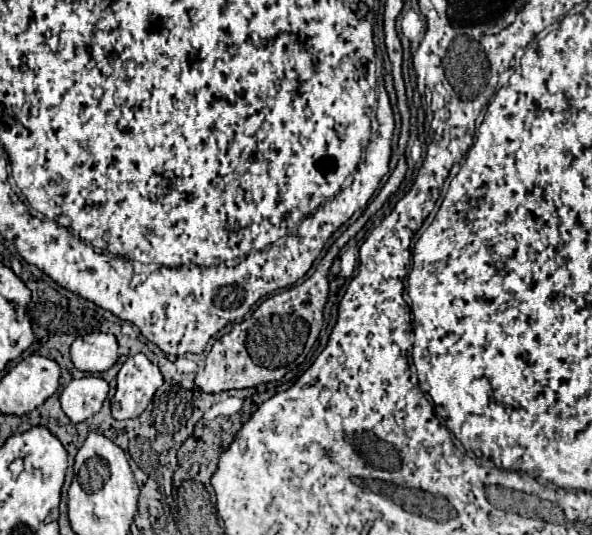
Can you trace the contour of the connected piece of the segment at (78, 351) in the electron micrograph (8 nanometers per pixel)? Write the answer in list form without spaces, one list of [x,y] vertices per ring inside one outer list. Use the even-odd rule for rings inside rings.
[[[90,333],[72,343],[70,355],[76,369],[86,373],[102,373],[118,361],[118,341],[108,333]]]

